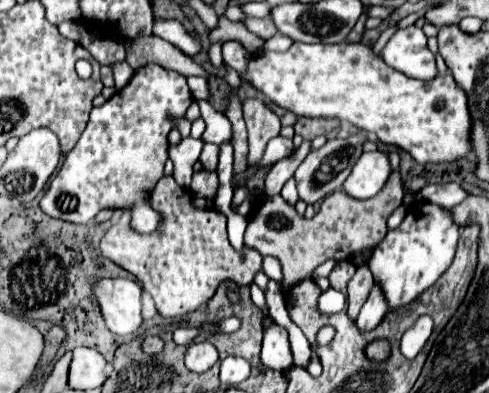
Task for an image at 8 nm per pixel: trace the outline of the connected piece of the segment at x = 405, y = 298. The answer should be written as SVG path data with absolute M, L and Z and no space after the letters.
M414 203L402 225L394 231L388 231L368 259L368 267L374 275L374 281L382 287L390 311L410 305L420 297L420 293L424 293L442 277L442 273L452 265L458 235L460 233L454 229L450 213L434 203L420 203L420 207Z

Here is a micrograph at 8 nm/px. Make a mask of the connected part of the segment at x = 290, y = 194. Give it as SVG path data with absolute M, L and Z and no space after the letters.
M290 179L288 181L288 185L284 185L284 189L282 189L282 199L286 201L286 203L290 203L290 205L296 205L298 203L298 191L296 191L296 183Z

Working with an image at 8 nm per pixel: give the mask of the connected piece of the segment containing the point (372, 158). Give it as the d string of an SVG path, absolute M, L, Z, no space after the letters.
M362 153L352 173L344 181L344 191L356 199L370 199L384 187L390 171L392 169L386 153Z

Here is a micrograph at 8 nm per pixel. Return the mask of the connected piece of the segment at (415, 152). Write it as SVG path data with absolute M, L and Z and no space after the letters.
M294 43L286 53L264 51L250 57L246 71L240 75L242 83L250 83L256 91L264 93L278 107L298 115L298 117L336 117L348 121L362 131L374 133L382 143L396 145L398 149L410 153L420 163L454 161L470 153L470 117L466 107L466 95L454 83L452 75L436 75L430 81L412 79L404 73L388 67L380 55L372 51L370 45L308 45Z

